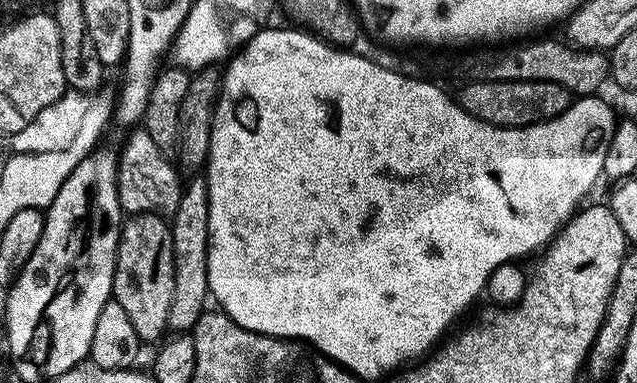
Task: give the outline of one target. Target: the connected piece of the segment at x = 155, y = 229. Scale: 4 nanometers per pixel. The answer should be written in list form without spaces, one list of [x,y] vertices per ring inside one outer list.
[[[157,214],[131,216],[120,233],[112,294],[114,302],[122,305],[126,313],[130,313],[130,321],[138,332],[141,344],[159,344],[169,334],[168,322],[170,305],[174,305],[175,276],[174,241],[169,220]]]

